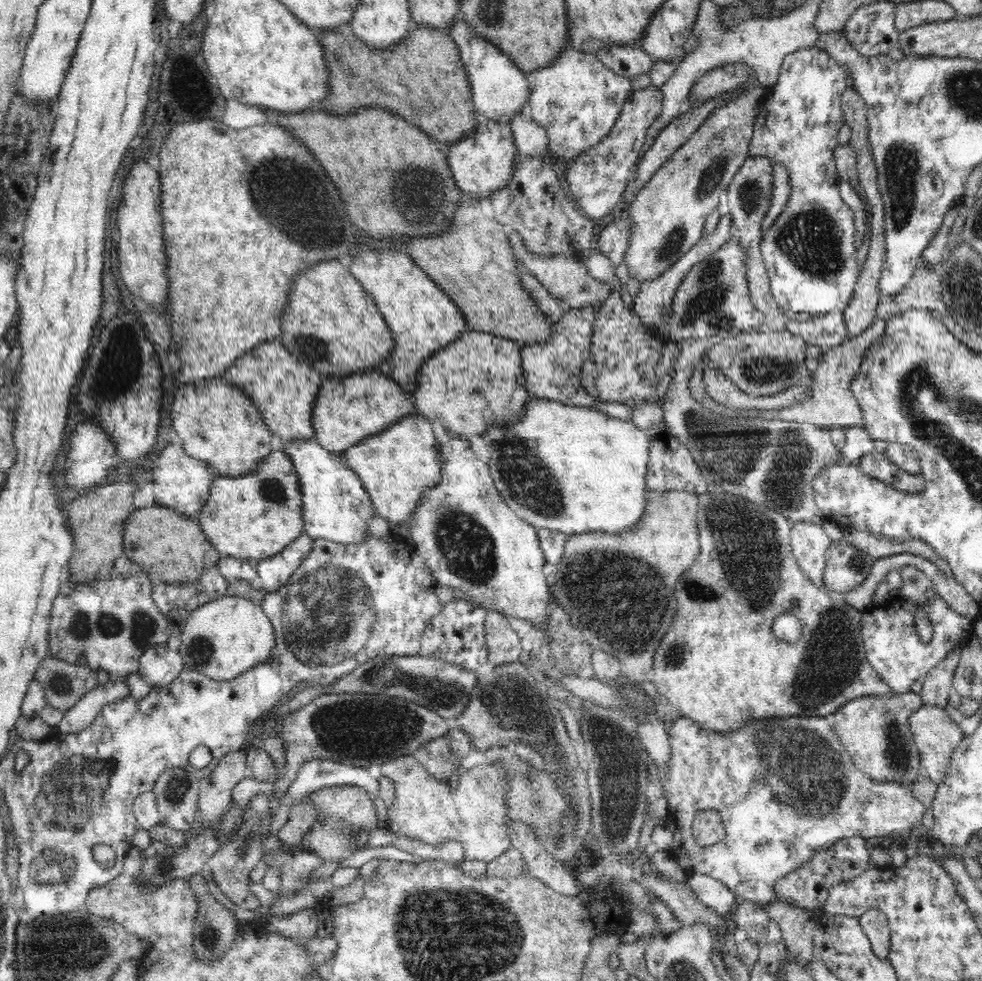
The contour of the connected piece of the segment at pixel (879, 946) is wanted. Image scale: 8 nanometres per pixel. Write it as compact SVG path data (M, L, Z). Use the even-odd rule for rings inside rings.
M868 910L859 918L872 950L878 958L887 958L890 950L890 927L886 915L881 910Z

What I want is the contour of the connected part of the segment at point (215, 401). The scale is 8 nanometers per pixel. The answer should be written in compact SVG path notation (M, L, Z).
M221 377L204 378L196 383L187 383L183 388L174 392L170 412L172 427L182 440L183 448L188 456L204 461L216 475L243 475L254 470L269 452L272 452L270 440L272 433L262 420L260 411L253 404L252 399L243 391Z

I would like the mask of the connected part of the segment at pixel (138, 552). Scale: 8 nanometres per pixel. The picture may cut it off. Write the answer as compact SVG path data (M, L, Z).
M157 504L138 509L129 516L123 530L125 555L140 566L151 580L197 584L206 569L216 566L218 551L205 537L197 520Z

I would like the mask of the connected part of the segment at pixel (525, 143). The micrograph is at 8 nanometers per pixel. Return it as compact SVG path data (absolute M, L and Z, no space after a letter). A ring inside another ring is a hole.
M527 111L516 113L509 125L520 156L544 156L548 152L547 130L534 121Z

